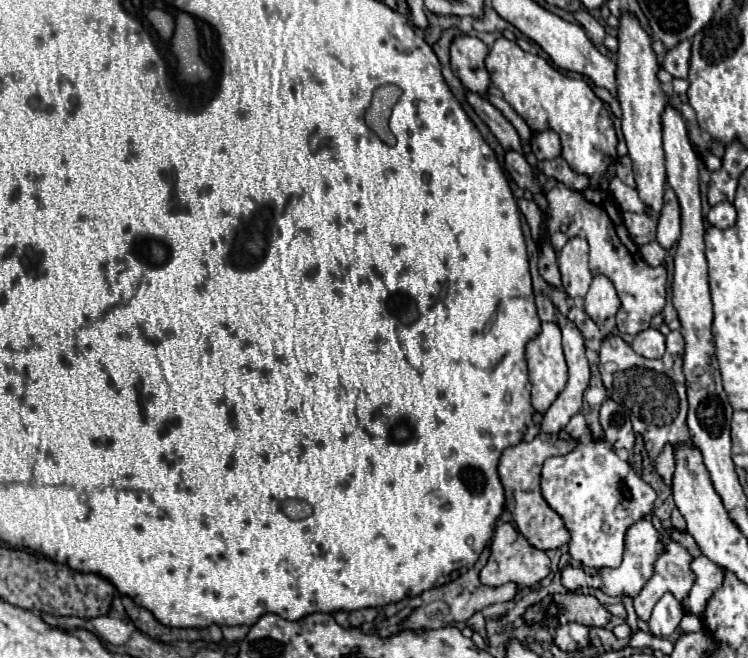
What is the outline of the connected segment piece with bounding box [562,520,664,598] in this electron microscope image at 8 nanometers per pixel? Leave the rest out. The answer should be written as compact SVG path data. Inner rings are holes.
M640 520L638 524L632 524L624 534L624 556L622 556L622 564L618 568L600 568L596 574L588 574L582 568L566 564L562 568L562 586L566 586L572 592L580 590L580 588L596 588L608 596L636 598L640 594L640 590L644 588L644 584L648 582L648 578L652 576L654 562L662 552L664 552L664 540L658 534L658 530L654 528L654 524L650 524L648 520Z

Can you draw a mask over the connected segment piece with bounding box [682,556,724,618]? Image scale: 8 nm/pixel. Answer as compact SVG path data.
M698 556L692 562L696 562L696 568L692 566L692 572L696 574L696 580L688 592L688 596L682 600L684 610L702 618L706 602L712 598L712 594L722 586L724 572L720 566L712 564L706 556Z

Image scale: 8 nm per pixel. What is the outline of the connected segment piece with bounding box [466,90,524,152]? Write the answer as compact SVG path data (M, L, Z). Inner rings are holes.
M466 90L466 100L470 102L470 106L476 110L476 114L488 124L488 128L492 130L492 134L498 138L498 142L502 144L504 150L516 150L516 152L522 152L522 140L518 136L518 132L514 130L514 126L502 116L500 110L496 110L486 98L474 94L474 92L468 92Z

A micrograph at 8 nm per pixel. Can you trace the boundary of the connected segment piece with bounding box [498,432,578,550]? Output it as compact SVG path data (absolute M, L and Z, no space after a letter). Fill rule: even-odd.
M540 432L532 442L520 442L502 452L502 458L498 464L498 474L500 474L502 486L506 490L506 506L512 512L520 534L526 536L526 540L540 550L560 548L570 542L570 532L566 530L562 516L556 514L548 506L544 496L540 494L540 472L542 472L542 464L546 458L568 454L576 448L576 444L578 444L578 440L568 436L566 432L560 432L560 434Z

